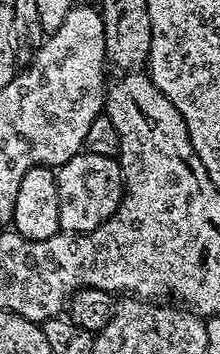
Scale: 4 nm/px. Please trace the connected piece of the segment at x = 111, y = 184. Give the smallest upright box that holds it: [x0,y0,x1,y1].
[56,153,123,233]

